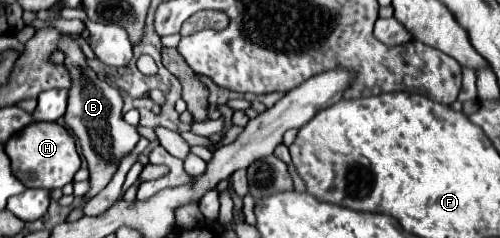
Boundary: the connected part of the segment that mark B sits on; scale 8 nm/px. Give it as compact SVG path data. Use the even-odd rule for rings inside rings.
M61 34L59 38L59 46L57 50L61 50L65 54L65 62L63 66L69 72L71 78L71 88L69 88L69 102L67 102L67 112L65 112L65 124L67 128L75 134L75 138L81 144L81 154L87 160L89 166L89 192L83 196L83 202L79 208L71 210L71 214L67 216L67 222L75 222L79 218L83 218L81 208L93 198L97 196L113 178L113 174L119 168L119 162L123 156L131 154L133 148L139 142L139 132L135 126L127 124L123 120L123 98L121 92L117 88L113 88L111 84L107 84L105 80L101 80L87 64L87 58L79 46L79 42L73 38L73 34Z

